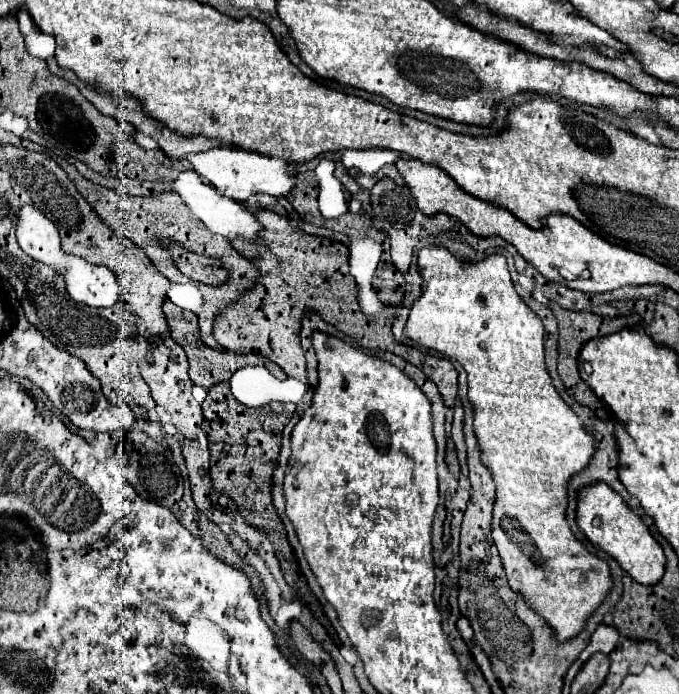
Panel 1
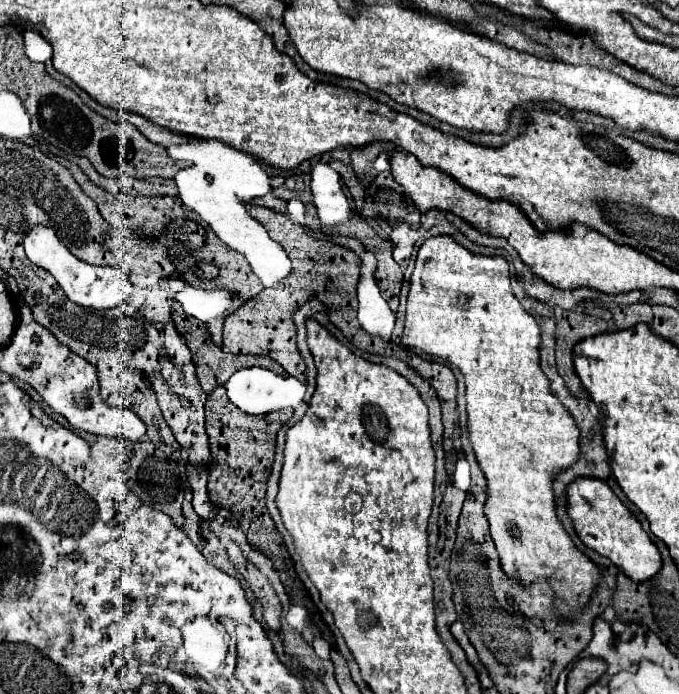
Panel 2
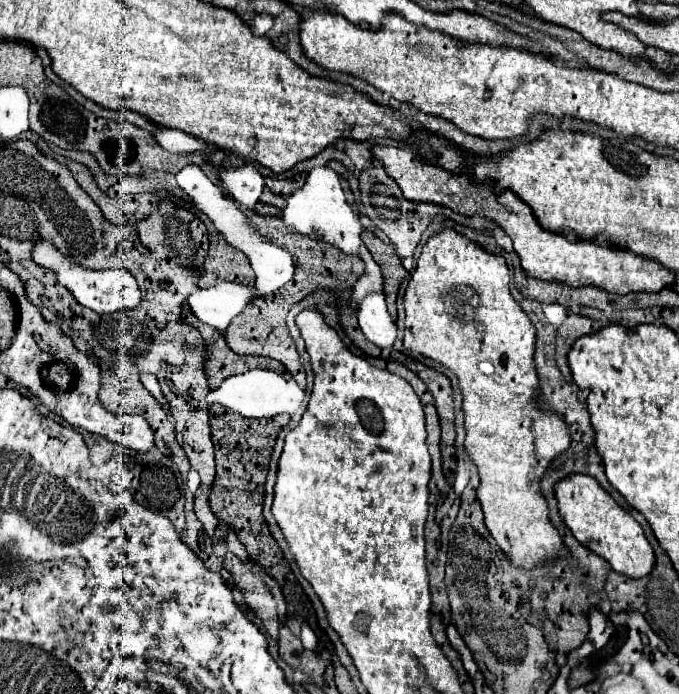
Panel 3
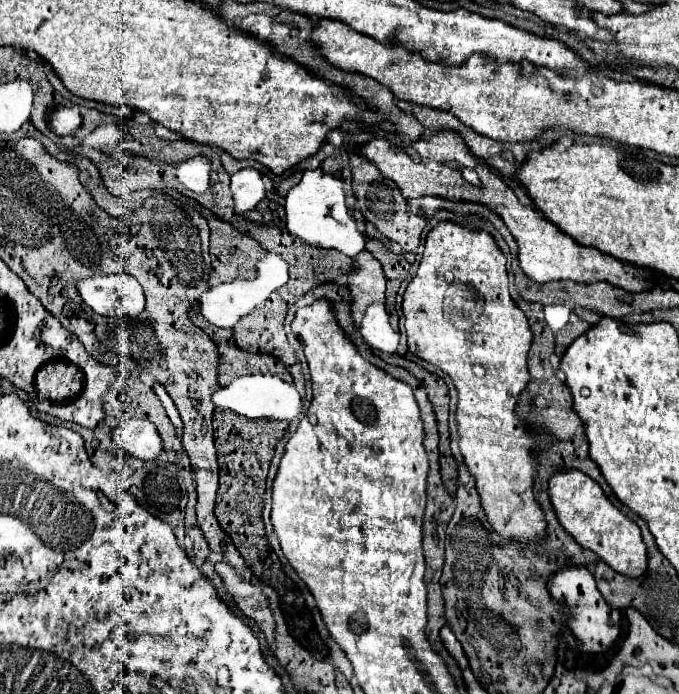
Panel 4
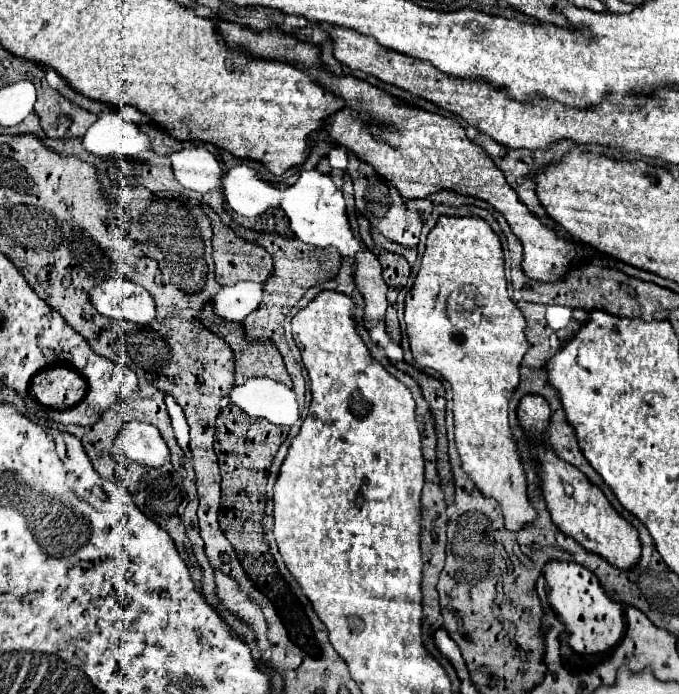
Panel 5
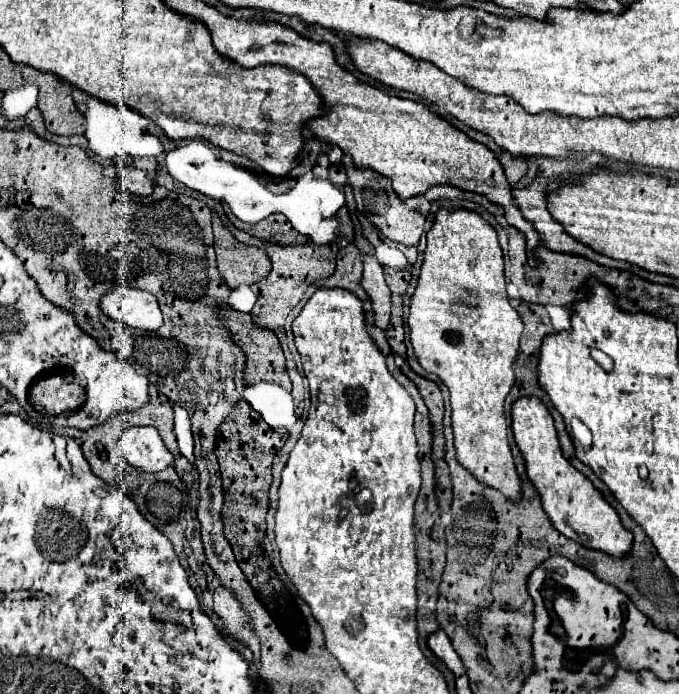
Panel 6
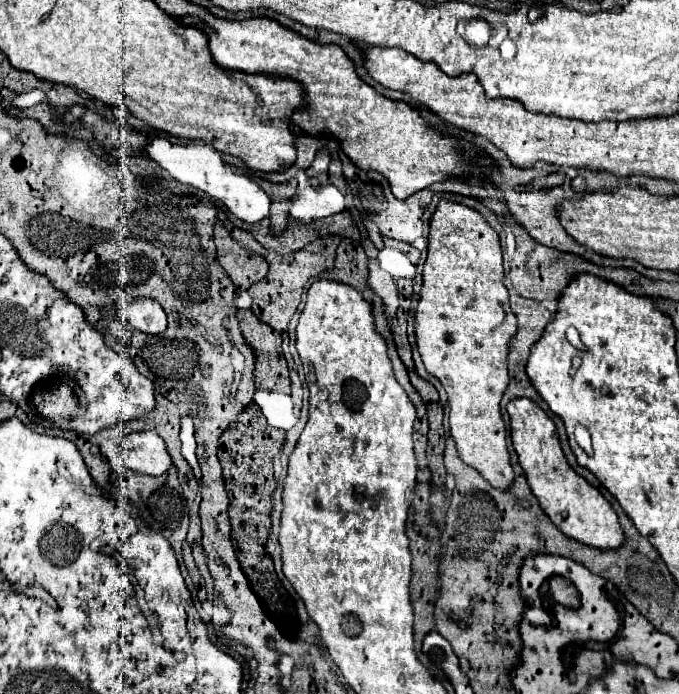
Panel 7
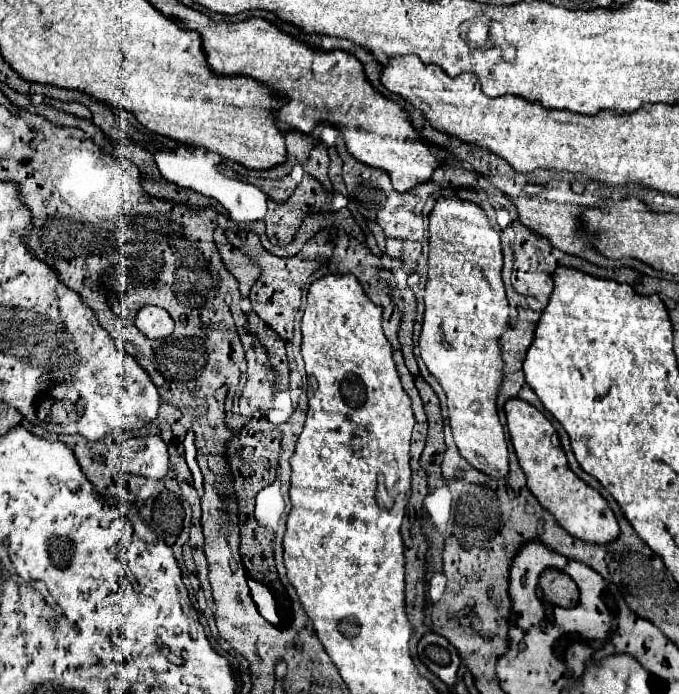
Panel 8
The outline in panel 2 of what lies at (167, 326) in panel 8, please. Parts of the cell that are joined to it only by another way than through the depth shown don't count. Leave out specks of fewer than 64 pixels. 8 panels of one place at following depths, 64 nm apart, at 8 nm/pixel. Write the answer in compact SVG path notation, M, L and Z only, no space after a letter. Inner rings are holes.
M38 224L38 226L30 226L24 234L22 240L24 252L28 256L30 262L34 262L36 266L46 268L62 286L62 290L66 292L66 296L86 308L96 308L96 310L106 310L106 308L116 308L120 302L124 302L134 286L130 284L130 278L126 278L126 272L120 268L110 268L110 266L92 266L86 264L82 260L78 260L74 254L68 252L68 248L58 240L54 228Z

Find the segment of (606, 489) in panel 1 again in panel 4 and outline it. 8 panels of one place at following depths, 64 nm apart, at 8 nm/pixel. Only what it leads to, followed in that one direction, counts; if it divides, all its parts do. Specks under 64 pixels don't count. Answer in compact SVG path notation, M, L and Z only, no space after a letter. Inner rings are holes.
M578 470L558 472L550 478L550 500L554 512L568 534L582 546L598 554L598 558L618 574L638 578L648 568L648 550L642 540L640 528L634 520L624 516L602 492L596 480Z

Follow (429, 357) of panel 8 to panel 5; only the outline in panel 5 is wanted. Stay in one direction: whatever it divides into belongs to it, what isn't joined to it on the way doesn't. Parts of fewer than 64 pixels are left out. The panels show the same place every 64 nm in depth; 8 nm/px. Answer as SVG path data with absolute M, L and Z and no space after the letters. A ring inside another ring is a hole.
M440 216L426 238L426 252L422 256L420 272L406 294L404 306L406 332L414 360L420 366L438 370L452 386L456 446L464 470L486 498L494 498L500 504L506 530L518 532L522 526L534 524L538 514L528 500L520 450L508 422L508 402L520 384L520 362L528 350L524 334L526 320L520 308L508 296L500 238L484 220L476 216Z

